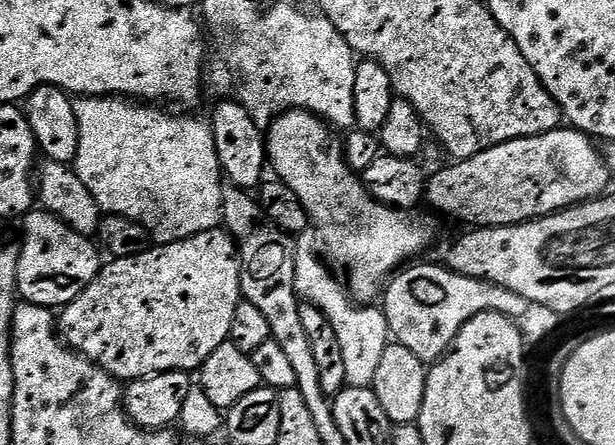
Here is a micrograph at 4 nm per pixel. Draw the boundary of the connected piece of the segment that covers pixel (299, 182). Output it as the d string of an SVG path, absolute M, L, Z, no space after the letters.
M288 109L266 130L267 160L270 168L275 168L274 176L301 199L308 222L323 236L328 255L347 269L345 285L352 298L371 303L384 292L392 274L415 259L410 257L436 244L435 225L419 211L393 209L372 201L362 180L347 166L344 142L338 136L322 117L305 109Z

